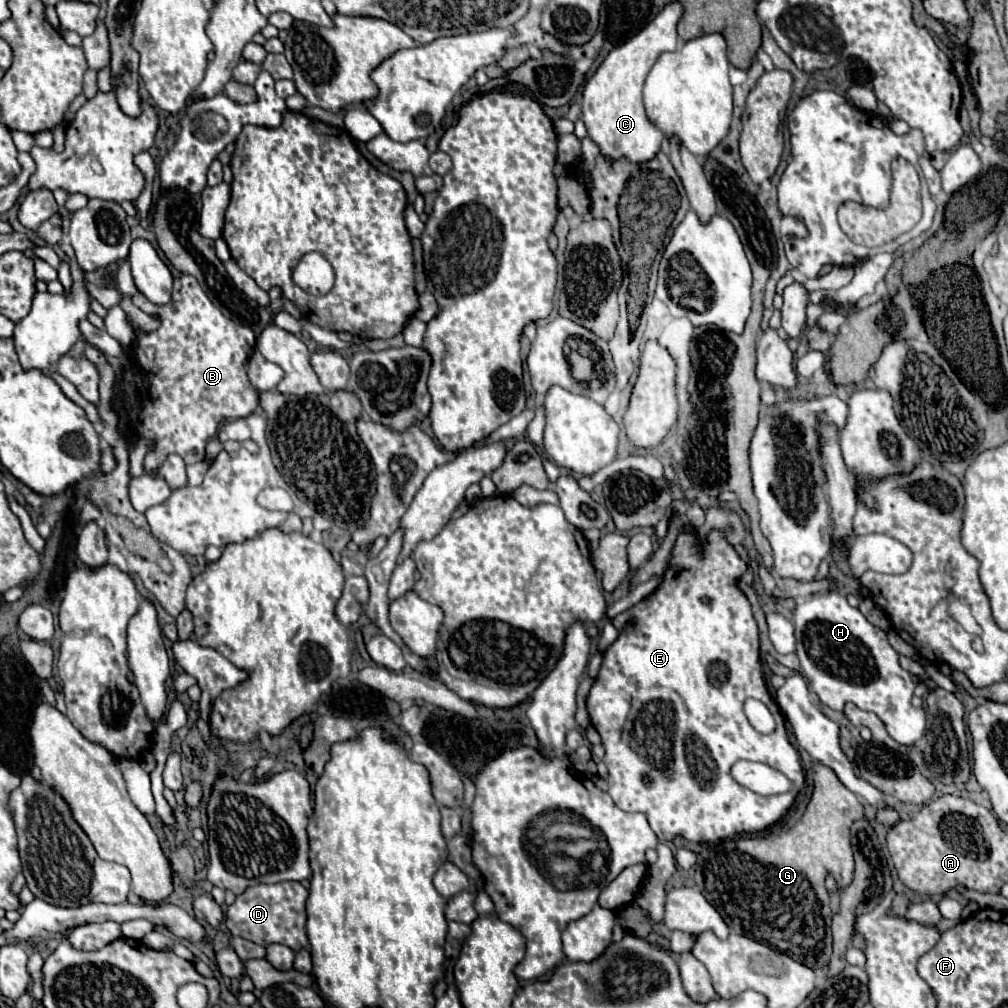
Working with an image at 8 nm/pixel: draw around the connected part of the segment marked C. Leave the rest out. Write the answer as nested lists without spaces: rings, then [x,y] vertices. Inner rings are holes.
[[[680,1],[666,3],[664,9],[632,39],[612,49],[600,63],[596,73],[588,79],[582,93],[582,121],[588,129],[590,139],[600,147],[600,151],[612,159],[628,157],[634,163],[650,161],[664,141],[664,133],[648,119],[642,101],[644,79],[660,53],[674,51],[678,47],[676,25],[682,19],[684,7]]]

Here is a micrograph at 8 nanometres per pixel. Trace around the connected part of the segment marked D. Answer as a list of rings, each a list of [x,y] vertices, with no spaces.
[[[284,881],[276,885],[256,885],[246,889],[226,911],[226,927],[234,937],[248,939],[262,947],[272,943],[288,945],[294,951],[308,949],[306,935],[306,901],[308,891],[296,881]]]

